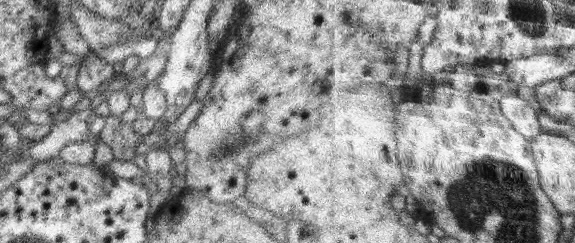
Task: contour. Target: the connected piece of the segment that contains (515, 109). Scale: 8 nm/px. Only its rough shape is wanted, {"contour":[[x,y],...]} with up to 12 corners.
{"contour":[[513,89],[504,114],[530,140],[545,130],[536,108]]}

